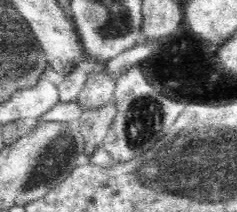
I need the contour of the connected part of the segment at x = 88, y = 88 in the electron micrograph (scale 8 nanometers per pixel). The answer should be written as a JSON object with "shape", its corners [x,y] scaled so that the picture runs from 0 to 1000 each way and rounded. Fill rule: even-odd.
{"shape":[[[422,325],[371,358],[354,420],[325,467],[325,481],[342,495],[342,524],[414,514],[414,505],[439,505],[447,486],[477,476],[485,382],[489,373],[447,349],[447,325]]]}

